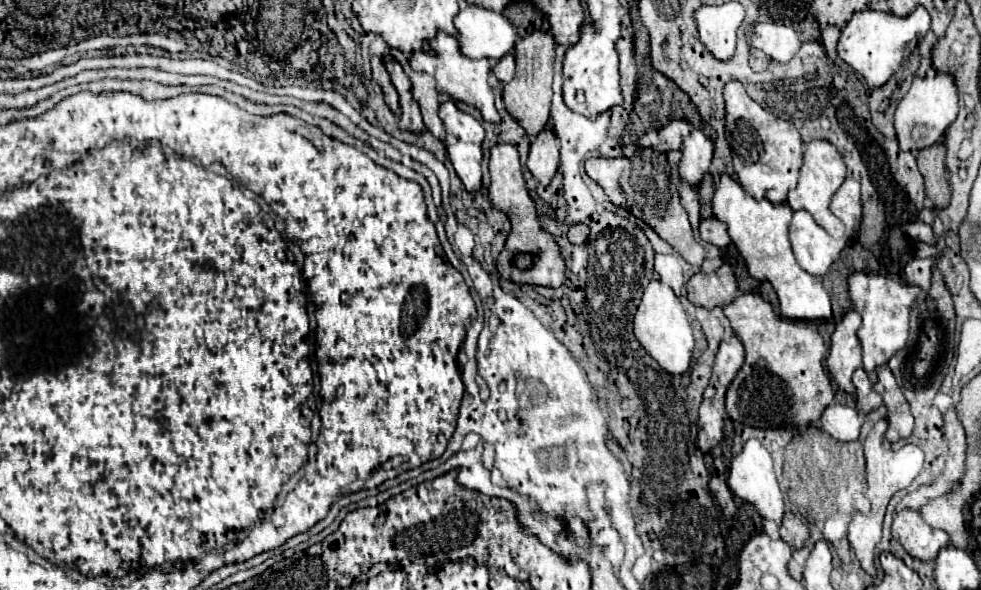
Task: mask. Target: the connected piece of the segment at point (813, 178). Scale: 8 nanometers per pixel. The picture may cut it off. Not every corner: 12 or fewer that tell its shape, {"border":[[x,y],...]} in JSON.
{"border":[[827,140],[805,146],[801,176],[789,192],[831,236],[843,224],[829,202],[845,180],[845,162]]}

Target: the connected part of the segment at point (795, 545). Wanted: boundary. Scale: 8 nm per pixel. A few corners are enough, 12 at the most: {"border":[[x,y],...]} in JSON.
{"border":[[793,512],[783,516],[779,534],[793,550],[803,548],[807,528]]}

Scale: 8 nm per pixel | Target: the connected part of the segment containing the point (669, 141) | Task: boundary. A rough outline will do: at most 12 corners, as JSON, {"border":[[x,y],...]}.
{"border":[[673,120],[659,130],[661,152],[679,150],[691,132],[687,120]]}

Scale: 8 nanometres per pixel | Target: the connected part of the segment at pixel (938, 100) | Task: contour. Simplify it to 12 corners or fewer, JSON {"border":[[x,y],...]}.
{"border":[[953,76],[915,78],[895,112],[899,148],[939,142],[957,118]]}

